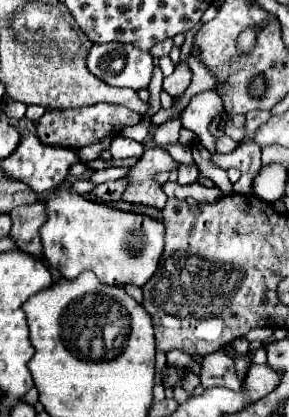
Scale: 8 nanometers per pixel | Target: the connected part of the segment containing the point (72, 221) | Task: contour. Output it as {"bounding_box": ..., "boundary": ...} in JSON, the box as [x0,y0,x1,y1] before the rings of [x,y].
{"bounding_box":[43,190,163,286],"boundary":[[[57,190],[47,198],[49,218],[43,224],[43,254],[67,278],[77,278],[83,270],[95,272],[99,282],[115,286],[143,286],[159,266],[163,254],[163,222],[109,208],[103,202],[87,200],[69,190]]]}

